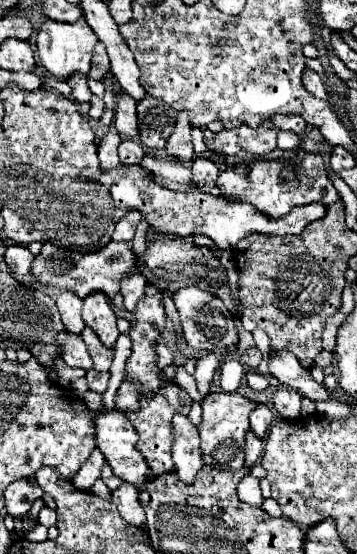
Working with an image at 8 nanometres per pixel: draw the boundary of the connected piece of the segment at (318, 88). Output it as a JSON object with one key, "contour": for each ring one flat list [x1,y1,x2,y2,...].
{"contour":[[304,70,302,80,304,80,304,88,306,88,312,96,316,96,316,98,324,98,324,100,328,98,328,92,326,92,324,84,322,84,320,76,318,76,314,70]]}

